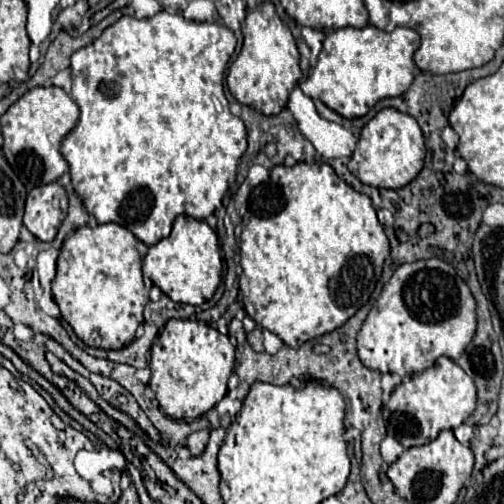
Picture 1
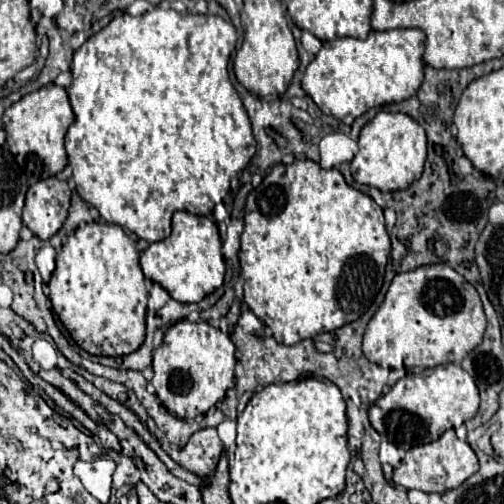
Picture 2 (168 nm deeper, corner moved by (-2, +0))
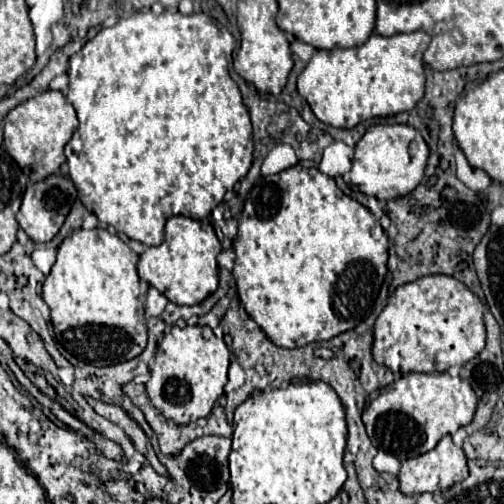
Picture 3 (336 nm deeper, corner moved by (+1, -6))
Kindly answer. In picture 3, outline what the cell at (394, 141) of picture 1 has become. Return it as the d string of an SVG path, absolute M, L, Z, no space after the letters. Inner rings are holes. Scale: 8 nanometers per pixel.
M372 125L356 145L352 169L344 175L344 181L356 185L362 193L376 199L396 199L412 193L424 177L428 161L428 145L420 131L410 125Z

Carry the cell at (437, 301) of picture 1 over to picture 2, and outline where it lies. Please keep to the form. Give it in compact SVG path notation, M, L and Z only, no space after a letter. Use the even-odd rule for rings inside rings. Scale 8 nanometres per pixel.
M447 263L423 265L419 269L399 273L391 281L385 301L371 317L363 353L371 363L385 369L435 367L441 363L461 363L485 333L485 313L473 285Z

